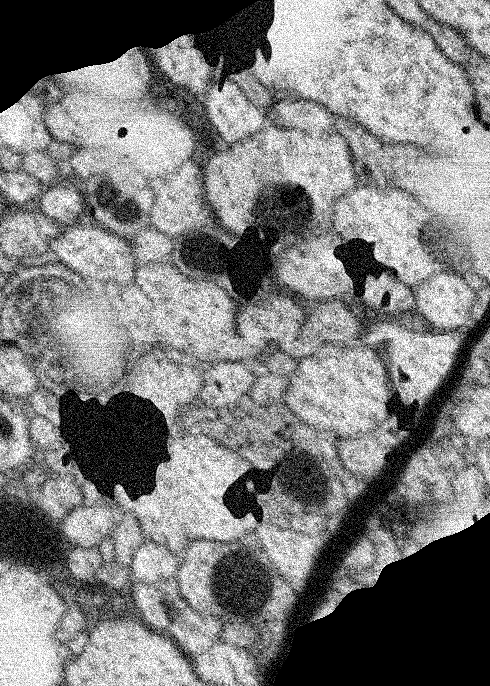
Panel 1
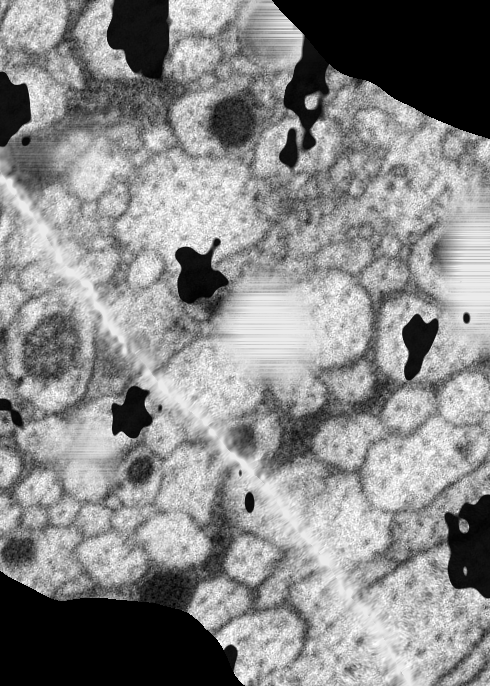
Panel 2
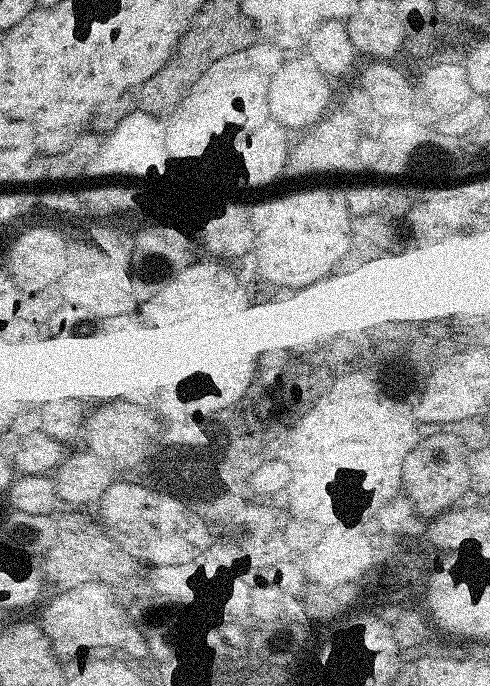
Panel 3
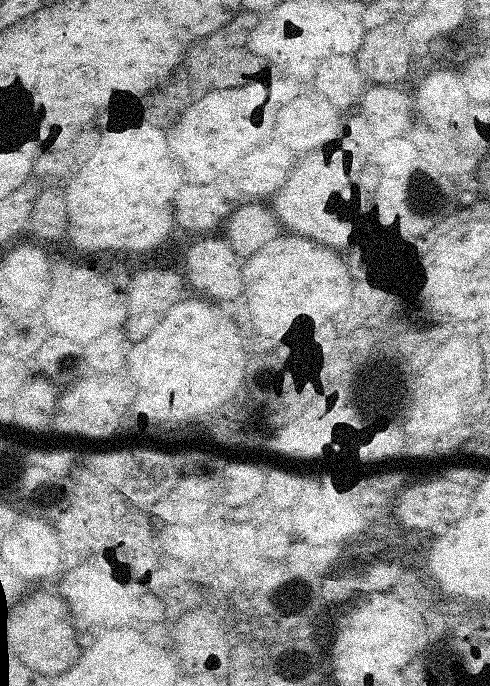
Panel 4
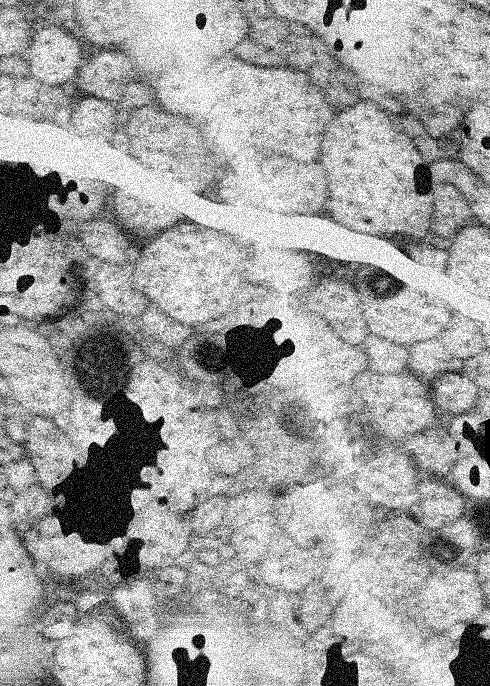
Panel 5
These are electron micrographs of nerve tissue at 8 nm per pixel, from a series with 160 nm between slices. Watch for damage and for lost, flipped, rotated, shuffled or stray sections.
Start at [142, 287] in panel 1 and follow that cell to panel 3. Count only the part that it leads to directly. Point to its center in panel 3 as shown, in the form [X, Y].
[202, 313]

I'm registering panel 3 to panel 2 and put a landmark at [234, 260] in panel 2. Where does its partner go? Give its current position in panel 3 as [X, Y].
[318, 400]

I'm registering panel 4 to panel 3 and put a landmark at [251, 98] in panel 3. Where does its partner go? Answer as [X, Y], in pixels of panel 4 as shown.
[249, 131]

